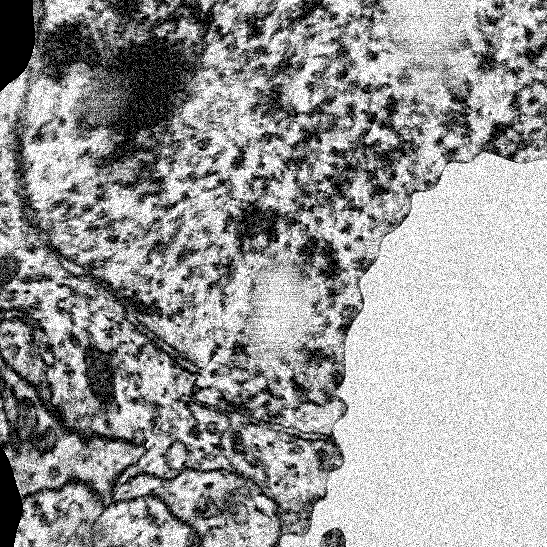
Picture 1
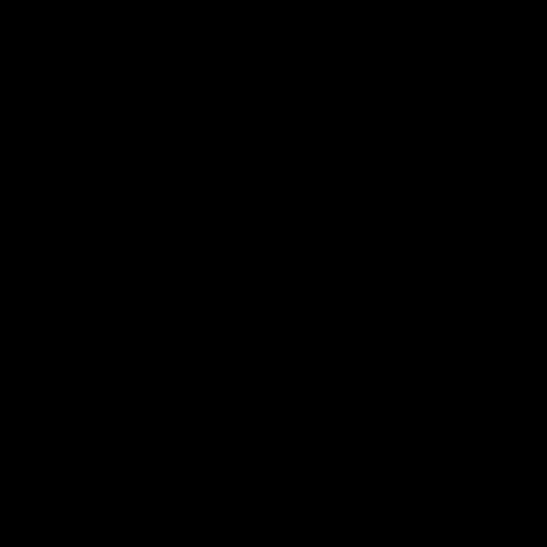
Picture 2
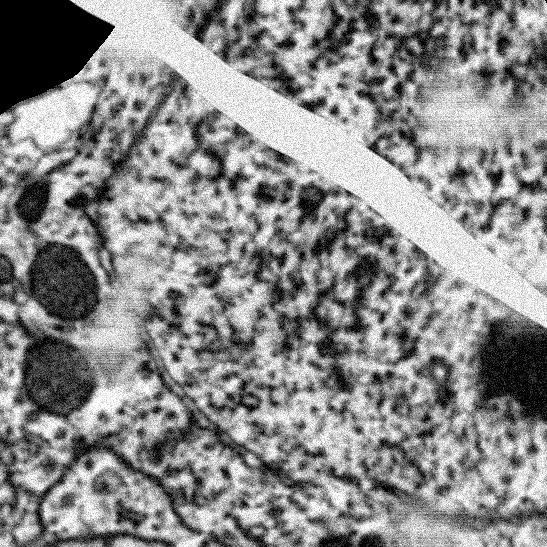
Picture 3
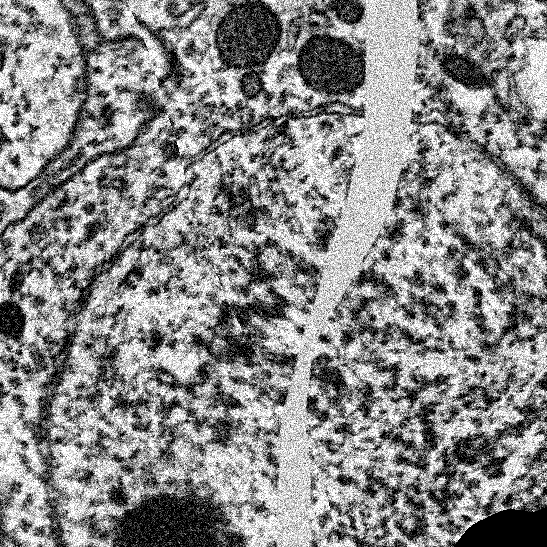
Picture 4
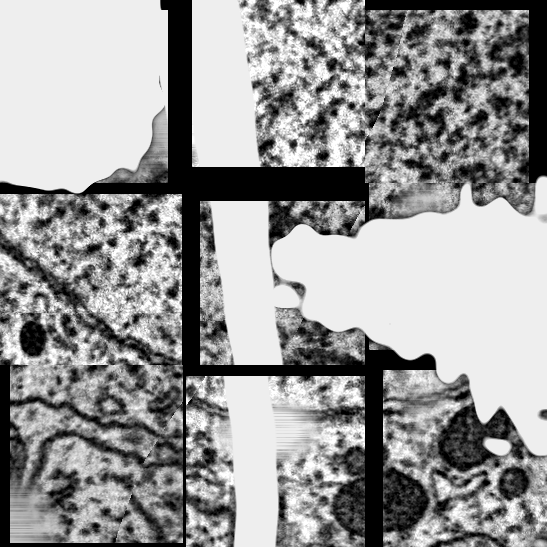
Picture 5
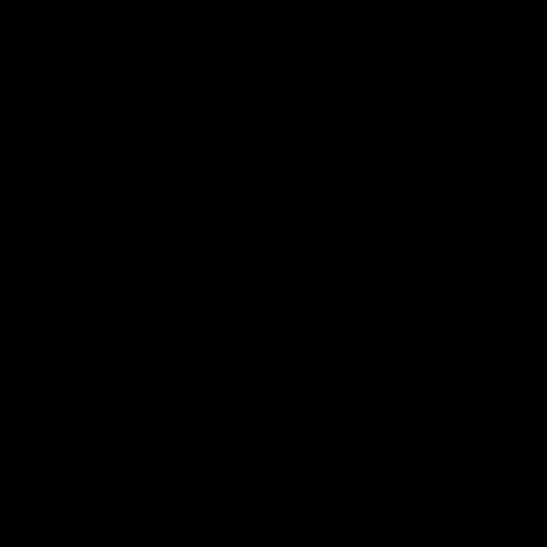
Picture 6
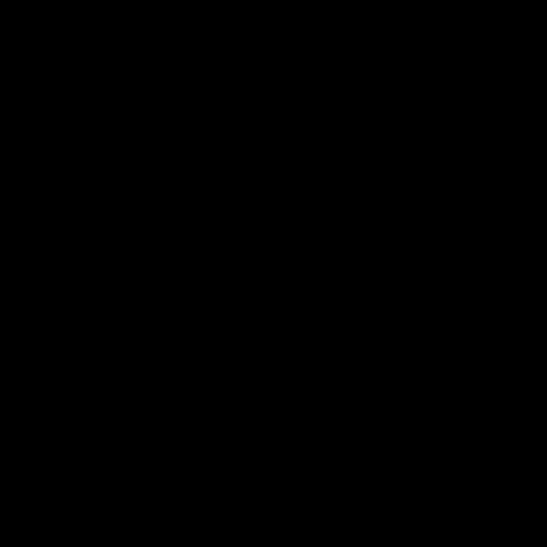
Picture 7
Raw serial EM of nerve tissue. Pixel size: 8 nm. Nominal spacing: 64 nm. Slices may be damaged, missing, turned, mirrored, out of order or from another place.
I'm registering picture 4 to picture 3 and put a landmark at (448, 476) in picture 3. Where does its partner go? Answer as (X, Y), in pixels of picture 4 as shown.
(83, 415)

